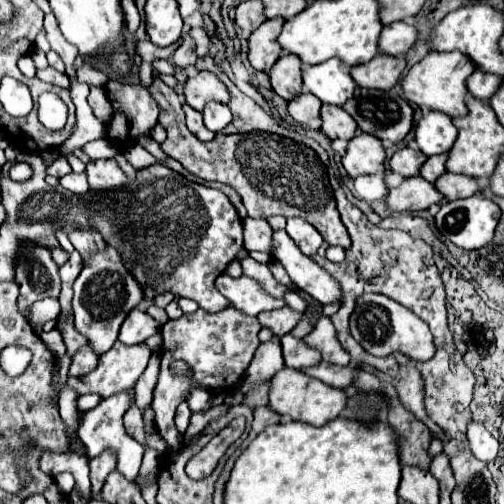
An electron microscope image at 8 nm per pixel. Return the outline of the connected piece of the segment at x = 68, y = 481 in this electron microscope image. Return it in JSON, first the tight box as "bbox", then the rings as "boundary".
{"bbox":[54,472,74,494],"boundary":[[[62,472],[62,474],[54,476],[54,480],[56,480],[56,484],[58,484],[58,488],[60,488],[60,492],[62,492],[62,494],[70,494],[70,492],[72,492],[74,478],[72,478],[72,474],[70,474],[70,472]]]}

